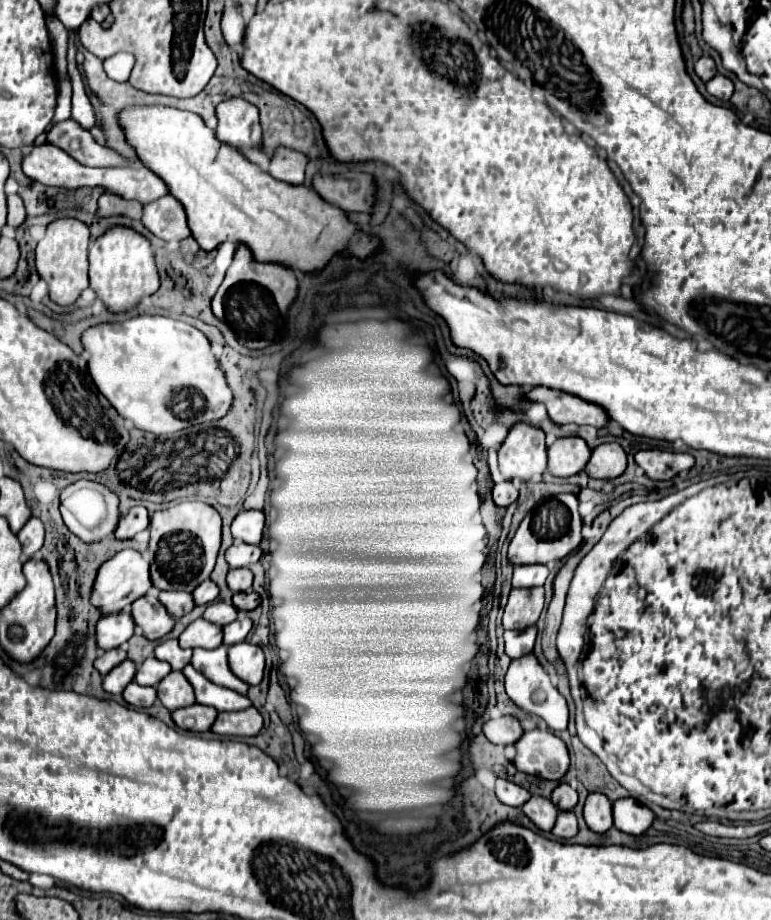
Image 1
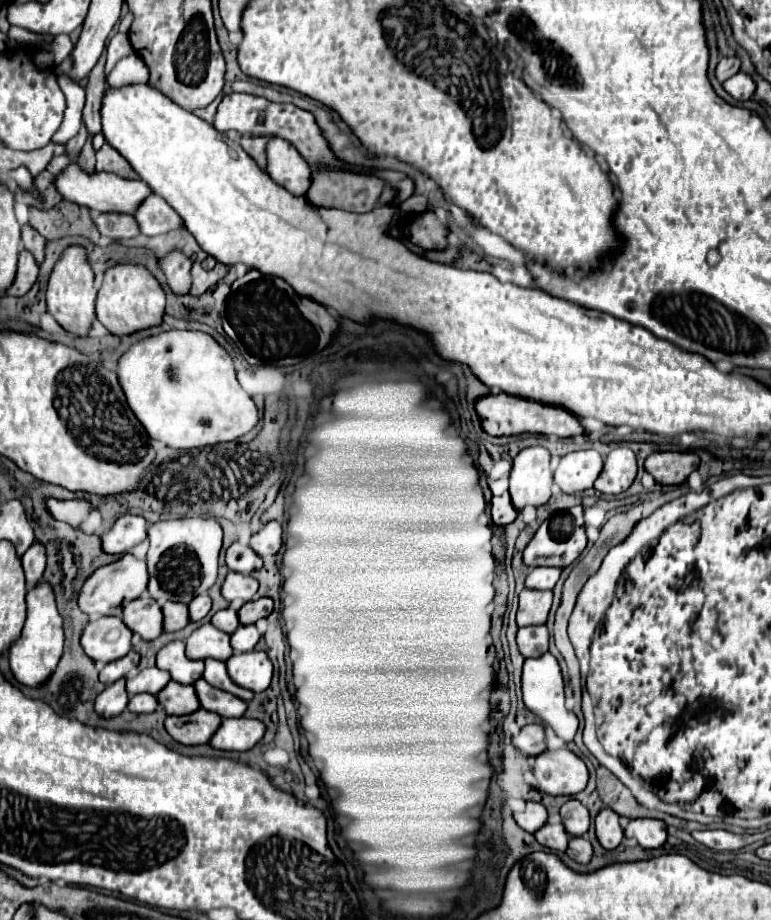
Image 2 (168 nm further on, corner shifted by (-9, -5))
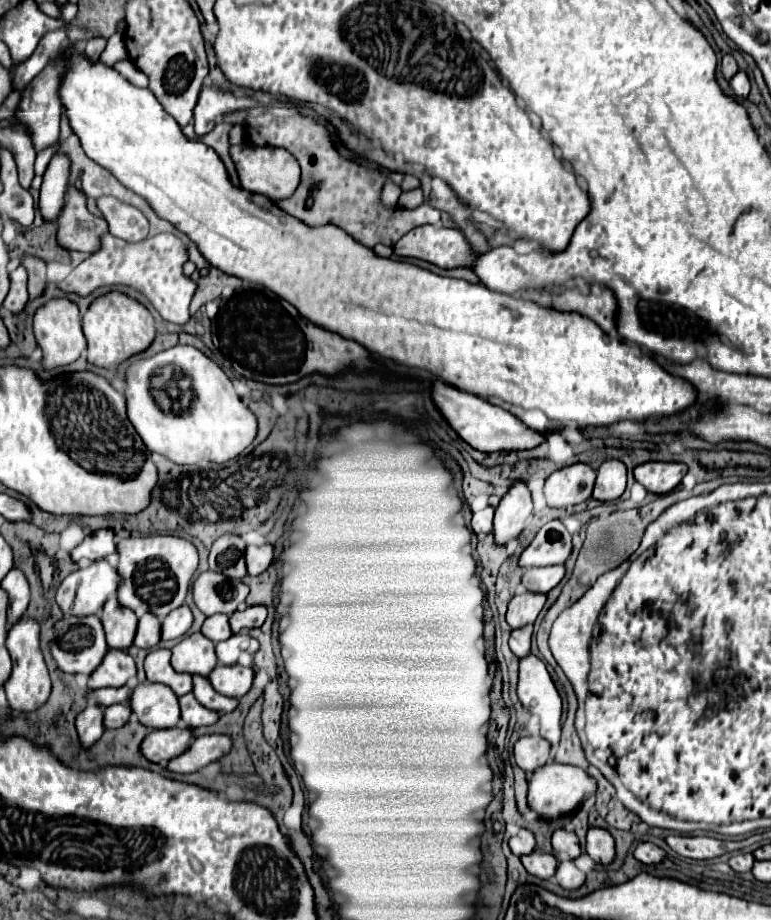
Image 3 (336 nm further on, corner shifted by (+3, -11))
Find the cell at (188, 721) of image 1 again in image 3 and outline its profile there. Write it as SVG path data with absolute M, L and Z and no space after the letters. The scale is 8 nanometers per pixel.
M155 729L141 743L141 755L151 763L167 763L175 755L183 753L193 741L189 729Z

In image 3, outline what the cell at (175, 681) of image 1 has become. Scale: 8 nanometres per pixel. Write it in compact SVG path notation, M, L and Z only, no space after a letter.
M139 683L131 691L129 707L139 723L149 729L177 727L181 719L177 695L161 683Z

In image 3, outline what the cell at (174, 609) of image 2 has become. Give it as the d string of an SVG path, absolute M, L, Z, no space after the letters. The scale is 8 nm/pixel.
M143 615L137 625L137 635L133 645L141 649L153 649L161 641L161 621L155 615Z

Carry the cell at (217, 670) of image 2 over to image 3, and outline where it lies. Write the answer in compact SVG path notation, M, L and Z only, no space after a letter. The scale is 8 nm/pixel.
M193 675L193 695L203 707L207 707L215 713L221 713L221 715L231 713L239 705L239 699L231 699L231 697L225 697L221 693L217 693L211 687L209 679L201 677L201 675Z

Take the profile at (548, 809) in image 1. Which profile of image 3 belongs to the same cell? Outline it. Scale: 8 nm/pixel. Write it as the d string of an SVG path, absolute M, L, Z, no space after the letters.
M533 851L531 855L525 855L521 859L523 867L527 869L527 873L539 877L539 879L551 879L555 875L555 869L557 869L557 859L549 853L539 853L539 851Z

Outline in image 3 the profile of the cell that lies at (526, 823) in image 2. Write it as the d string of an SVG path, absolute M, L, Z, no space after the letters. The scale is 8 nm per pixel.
M521 829L517 837L511 837L511 839L509 839L509 847L511 847L511 851L513 851L517 857L529 855L529 853L535 851L535 837L533 837L531 831Z

